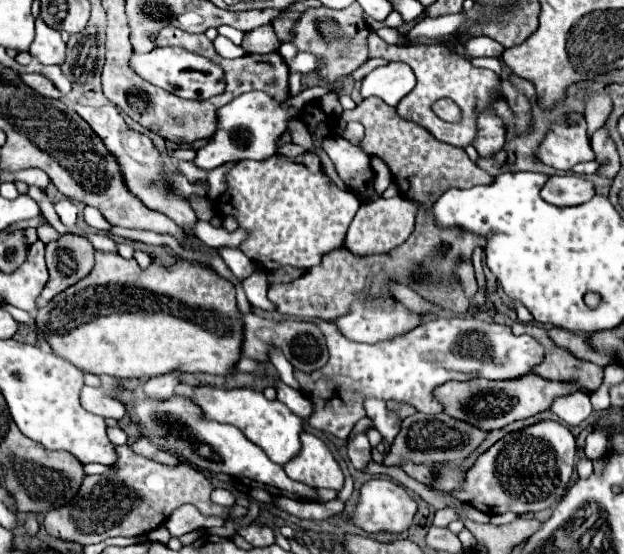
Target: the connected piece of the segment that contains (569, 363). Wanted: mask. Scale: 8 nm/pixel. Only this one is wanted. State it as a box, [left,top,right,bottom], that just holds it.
[512,321,604,393]

